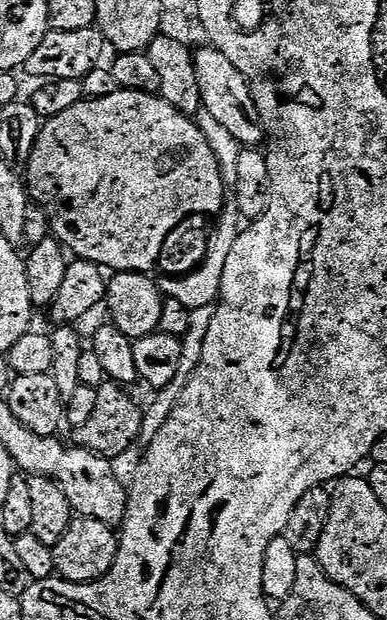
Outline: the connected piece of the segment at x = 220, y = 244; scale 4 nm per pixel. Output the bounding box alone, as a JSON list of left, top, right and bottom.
[160,107,243,312]

